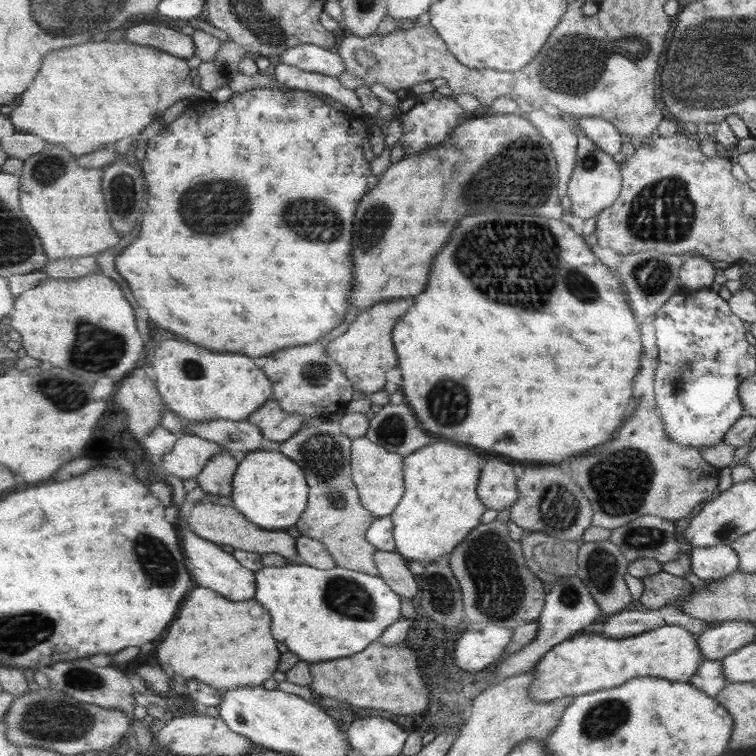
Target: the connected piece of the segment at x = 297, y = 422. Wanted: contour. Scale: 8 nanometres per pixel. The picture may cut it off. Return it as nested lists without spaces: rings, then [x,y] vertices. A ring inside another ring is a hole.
[[[271,398],[248,419],[257,425],[269,440],[284,443],[304,428],[303,415],[287,412],[278,400]]]

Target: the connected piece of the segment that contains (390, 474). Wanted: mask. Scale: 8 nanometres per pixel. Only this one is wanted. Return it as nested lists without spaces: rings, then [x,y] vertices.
[[[366,436],[355,438],[352,443],[352,476],[362,497],[362,503],[377,517],[391,517],[402,502],[406,491],[404,456],[389,452]]]

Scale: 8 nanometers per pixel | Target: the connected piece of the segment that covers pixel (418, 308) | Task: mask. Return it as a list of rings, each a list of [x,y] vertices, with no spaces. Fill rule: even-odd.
[[[495,212],[493,222],[485,222],[487,216],[491,214],[467,216],[461,220],[449,244],[437,256],[427,292],[423,292],[417,298],[415,308],[411,308],[411,312],[407,312],[407,316],[403,316],[403,320],[399,320],[399,324],[395,326],[394,345],[403,376],[400,390],[404,393],[404,401],[425,424],[423,427],[439,436],[475,446],[479,450],[501,450],[493,454],[507,456],[511,460],[531,460],[543,465],[559,462],[557,465],[564,466],[569,458],[585,454],[591,448],[609,440],[609,436],[621,424],[625,406],[631,396],[631,380],[635,372],[639,372],[639,354],[641,354],[639,330],[627,306],[628,296],[622,284],[615,280],[609,269],[591,253],[585,241],[567,223],[560,219],[551,220],[541,216],[523,218],[517,214],[499,214],[499,212]]]

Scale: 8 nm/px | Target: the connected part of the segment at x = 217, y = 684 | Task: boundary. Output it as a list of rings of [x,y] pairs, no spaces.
[[[195,588],[195,590],[191,592],[191,596],[183,602],[183,608],[181,608],[179,616],[175,618],[175,624],[171,624],[171,628],[169,628],[169,636],[161,642],[161,646],[159,646],[159,650],[157,650],[157,654],[159,654],[158,659],[161,660],[162,665],[171,664],[170,667],[173,668],[177,674],[185,676],[185,678],[203,680],[203,682],[207,682],[209,686],[216,688],[222,693],[229,690],[235,690],[236,688],[241,688],[242,686],[261,686],[265,680],[273,678],[273,672],[278,670],[279,664],[282,662],[282,654],[279,652],[279,648],[277,648],[277,640],[275,640],[275,638],[273,638],[273,634],[271,634],[271,626],[273,626],[271,622],[273,622],[273,620],[271,620],[269,610],[265,610],[256,598],[239,602],[231,602],[231,600],[227,600],[227,597],[222,596],[219,592],[215,592],[215,590],[211,590],[211,588]]]

